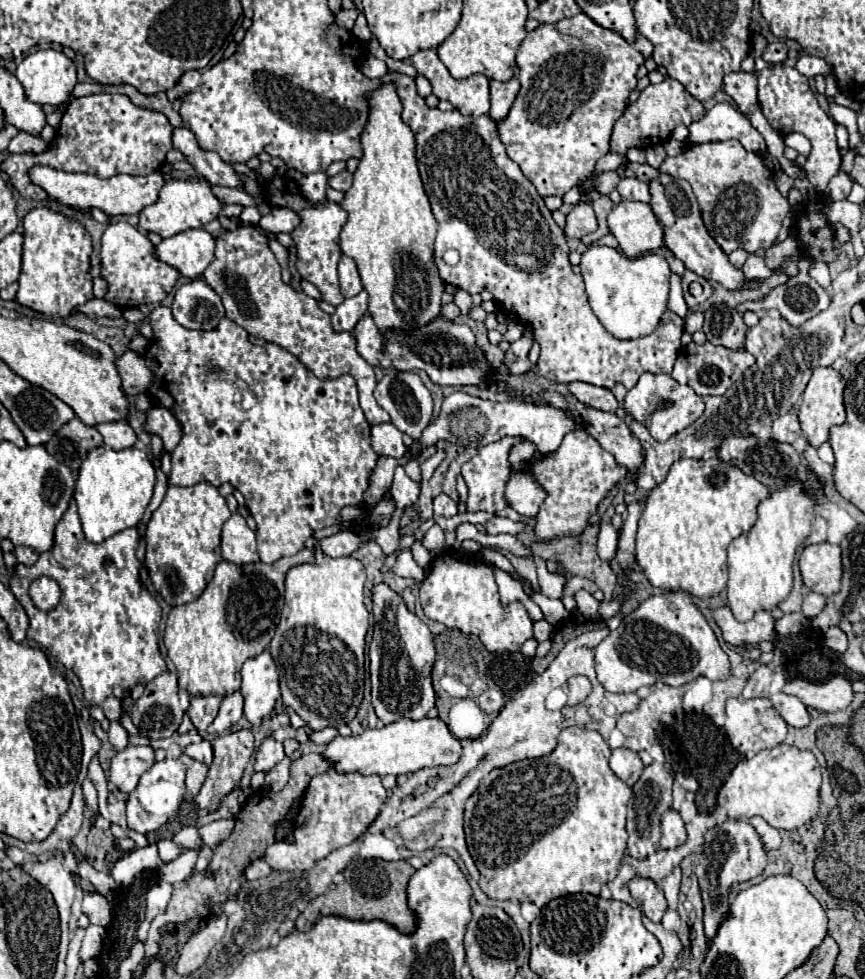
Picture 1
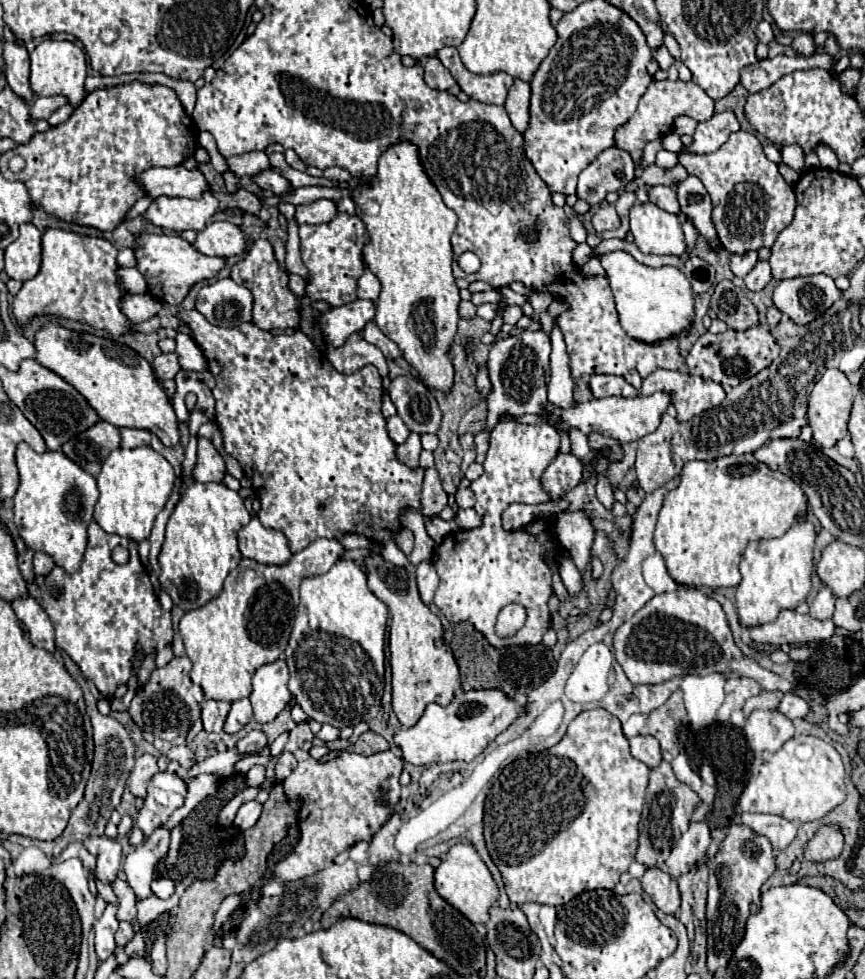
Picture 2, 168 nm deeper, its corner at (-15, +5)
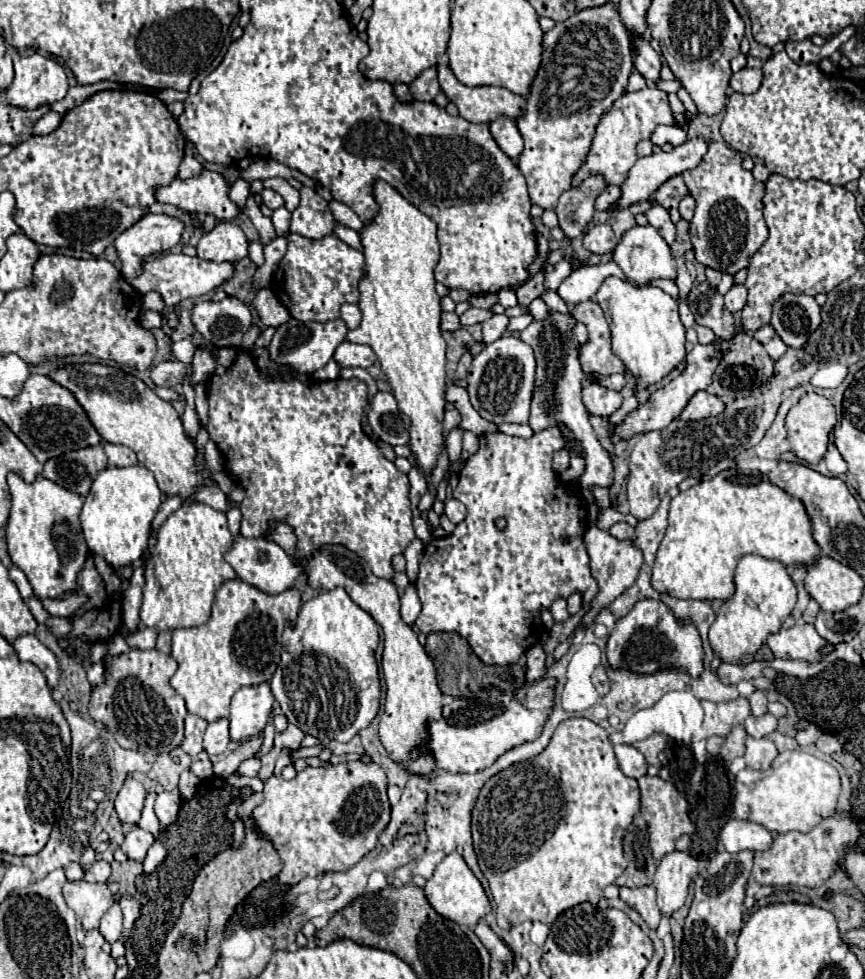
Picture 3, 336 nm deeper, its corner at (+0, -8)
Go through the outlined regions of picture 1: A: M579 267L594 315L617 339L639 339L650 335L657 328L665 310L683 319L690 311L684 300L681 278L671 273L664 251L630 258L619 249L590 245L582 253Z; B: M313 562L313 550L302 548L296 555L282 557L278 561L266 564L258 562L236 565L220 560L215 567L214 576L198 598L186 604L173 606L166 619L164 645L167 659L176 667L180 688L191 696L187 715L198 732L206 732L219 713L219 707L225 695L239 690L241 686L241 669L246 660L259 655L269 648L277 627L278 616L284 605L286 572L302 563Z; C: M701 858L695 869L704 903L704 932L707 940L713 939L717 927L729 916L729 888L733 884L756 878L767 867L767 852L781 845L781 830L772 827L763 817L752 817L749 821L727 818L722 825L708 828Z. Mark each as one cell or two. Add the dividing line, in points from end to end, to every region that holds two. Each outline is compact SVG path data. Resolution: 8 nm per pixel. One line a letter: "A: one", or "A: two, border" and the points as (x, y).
A: two, border (671, 273), (666, 301), (667, 309)
B: two, border (191, 697), (199, 694), (219, 694), (223, 697)
C: two, border (749, 821), (759, 834), (761, 843), (767, 851)

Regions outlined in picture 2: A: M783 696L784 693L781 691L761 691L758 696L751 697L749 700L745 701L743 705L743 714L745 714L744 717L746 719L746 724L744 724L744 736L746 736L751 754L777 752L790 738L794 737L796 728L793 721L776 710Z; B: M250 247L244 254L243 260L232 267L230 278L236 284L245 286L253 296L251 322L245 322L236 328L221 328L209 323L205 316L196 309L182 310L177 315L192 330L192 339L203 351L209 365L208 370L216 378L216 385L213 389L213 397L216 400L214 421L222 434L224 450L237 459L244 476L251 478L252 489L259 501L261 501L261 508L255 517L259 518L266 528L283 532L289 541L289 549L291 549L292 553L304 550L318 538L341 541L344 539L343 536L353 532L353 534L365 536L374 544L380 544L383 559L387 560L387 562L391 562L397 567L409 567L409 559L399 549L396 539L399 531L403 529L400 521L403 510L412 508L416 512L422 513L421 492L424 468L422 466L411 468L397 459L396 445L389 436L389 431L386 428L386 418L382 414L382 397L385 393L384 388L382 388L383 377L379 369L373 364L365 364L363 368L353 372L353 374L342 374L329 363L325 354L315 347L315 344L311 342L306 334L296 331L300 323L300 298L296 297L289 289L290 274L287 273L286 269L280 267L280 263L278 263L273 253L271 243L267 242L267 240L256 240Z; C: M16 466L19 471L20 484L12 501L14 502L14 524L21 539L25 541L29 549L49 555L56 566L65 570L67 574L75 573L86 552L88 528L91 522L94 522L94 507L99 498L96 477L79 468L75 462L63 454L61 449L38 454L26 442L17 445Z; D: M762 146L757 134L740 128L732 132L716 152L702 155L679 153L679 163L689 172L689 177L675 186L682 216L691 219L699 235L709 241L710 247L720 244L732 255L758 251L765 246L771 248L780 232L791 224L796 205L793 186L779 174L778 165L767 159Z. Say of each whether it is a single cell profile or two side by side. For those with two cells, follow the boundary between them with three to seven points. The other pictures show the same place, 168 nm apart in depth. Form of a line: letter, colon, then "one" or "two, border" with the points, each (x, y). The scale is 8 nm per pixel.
A: two, border (775, 709), (755, 709), (745, 718)
B: two, border (251, 321), (266, 331), (295, 330)
C: one
D: two, border (689, 175), (694, 175), (700, 181), (711, 200), (711, 221), (719, 243)

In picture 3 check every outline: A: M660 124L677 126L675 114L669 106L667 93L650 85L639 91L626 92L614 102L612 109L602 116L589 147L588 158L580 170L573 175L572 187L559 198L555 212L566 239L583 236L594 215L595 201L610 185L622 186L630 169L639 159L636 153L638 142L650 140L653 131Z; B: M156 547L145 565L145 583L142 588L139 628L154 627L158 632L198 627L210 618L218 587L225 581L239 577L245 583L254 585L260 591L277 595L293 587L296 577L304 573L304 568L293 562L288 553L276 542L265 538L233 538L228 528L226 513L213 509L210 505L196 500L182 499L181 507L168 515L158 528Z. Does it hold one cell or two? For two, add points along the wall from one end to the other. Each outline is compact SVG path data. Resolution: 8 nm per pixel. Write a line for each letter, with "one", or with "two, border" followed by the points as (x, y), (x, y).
A: two, border (572, 186), (577, 185), (591, 173), (600, 173), (608, 186)
B: two, border (233, 538), (223, 554), (223, 558), (237, 575)

